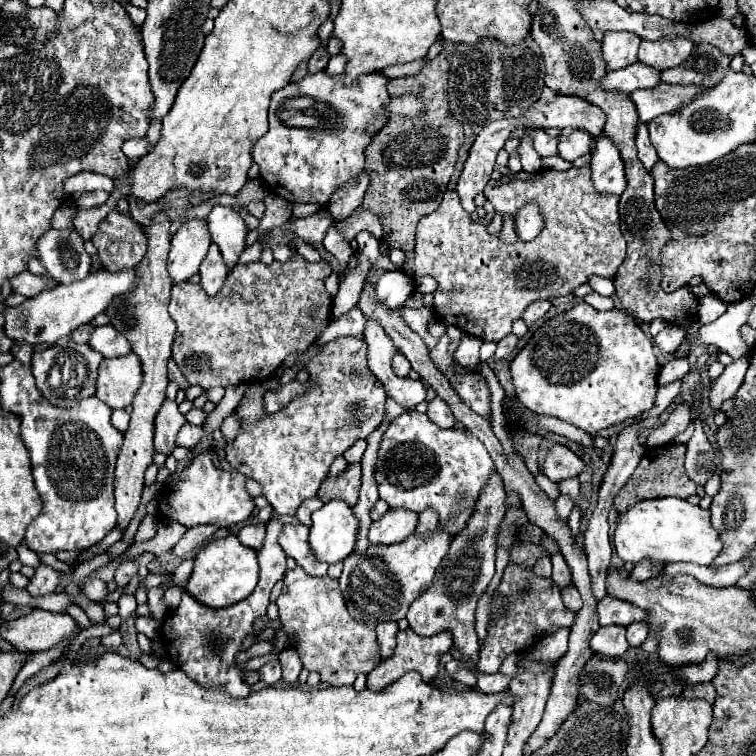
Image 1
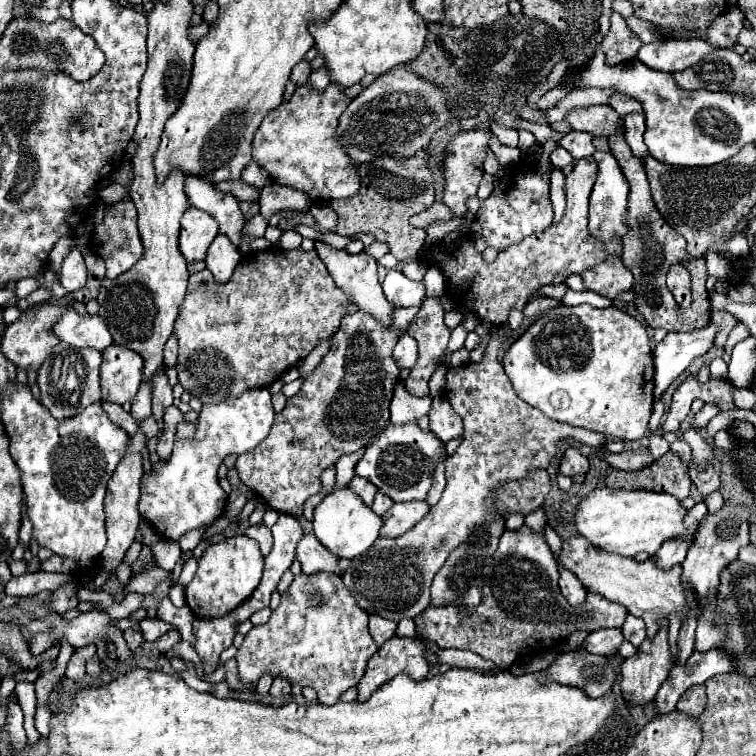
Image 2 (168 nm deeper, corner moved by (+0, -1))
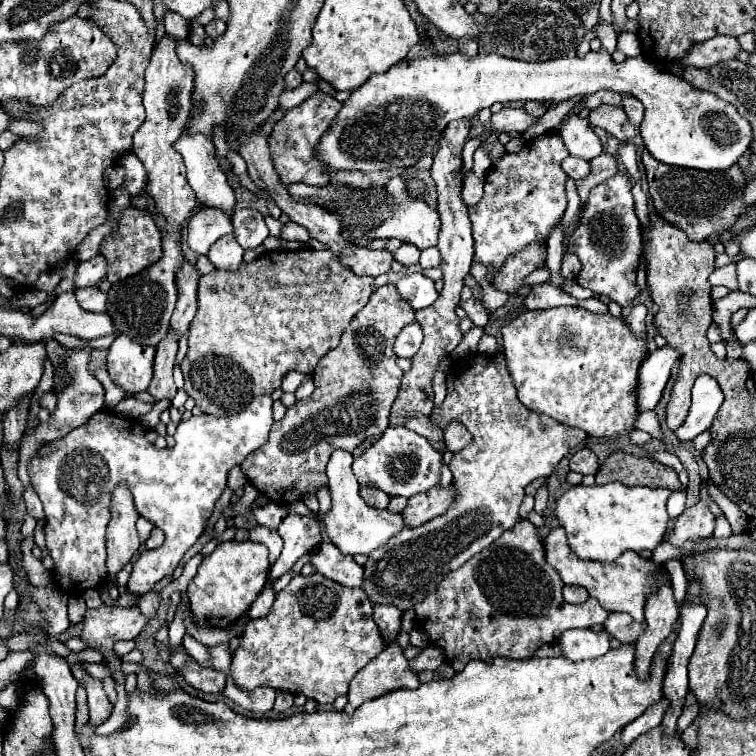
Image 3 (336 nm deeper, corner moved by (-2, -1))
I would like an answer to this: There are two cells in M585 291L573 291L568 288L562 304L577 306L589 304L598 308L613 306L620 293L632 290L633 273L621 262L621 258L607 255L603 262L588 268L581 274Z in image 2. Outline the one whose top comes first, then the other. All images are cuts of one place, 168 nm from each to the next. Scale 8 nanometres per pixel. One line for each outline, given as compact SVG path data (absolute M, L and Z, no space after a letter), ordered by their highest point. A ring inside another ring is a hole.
M607 255L603 262L588 268L581 274L586 290L602 297L618 300L620 293L632 290L633 273L621 262L621 258Z
M568 288L567 293L562 299L562 304L567 306L577 306L579 304L589 304L598 308L607 308L613 306L613 300L602 297L599 293L592 291L573 291L573 289Z

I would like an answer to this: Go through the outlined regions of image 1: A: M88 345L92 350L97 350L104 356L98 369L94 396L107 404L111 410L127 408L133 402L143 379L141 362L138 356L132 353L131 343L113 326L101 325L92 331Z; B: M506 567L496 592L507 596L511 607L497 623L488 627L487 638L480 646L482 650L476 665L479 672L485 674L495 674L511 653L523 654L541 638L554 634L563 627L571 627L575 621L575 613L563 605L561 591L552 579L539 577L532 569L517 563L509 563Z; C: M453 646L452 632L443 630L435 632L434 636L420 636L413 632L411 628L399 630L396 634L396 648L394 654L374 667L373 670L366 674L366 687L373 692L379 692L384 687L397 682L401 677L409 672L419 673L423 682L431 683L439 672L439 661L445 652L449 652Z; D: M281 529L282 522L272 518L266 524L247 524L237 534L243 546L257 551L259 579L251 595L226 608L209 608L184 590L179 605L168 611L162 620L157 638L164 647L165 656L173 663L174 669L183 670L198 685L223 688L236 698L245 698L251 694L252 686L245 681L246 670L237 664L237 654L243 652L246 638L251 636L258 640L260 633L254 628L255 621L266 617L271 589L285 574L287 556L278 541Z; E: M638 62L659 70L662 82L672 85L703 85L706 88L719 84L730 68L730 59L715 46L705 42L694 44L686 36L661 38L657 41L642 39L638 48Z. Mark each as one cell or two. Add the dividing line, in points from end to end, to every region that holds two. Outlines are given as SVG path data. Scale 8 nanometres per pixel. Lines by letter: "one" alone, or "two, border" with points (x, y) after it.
A: two, border (131, 353), (128, 352), (116, 357), (104, 358)
B: one
C: one
D: two, border (266, 524), (262, 544), (259, 549), (255, 550)
E: two, border (695, 44), (685, 60), (678, 65), (667, 67), (660, 71)

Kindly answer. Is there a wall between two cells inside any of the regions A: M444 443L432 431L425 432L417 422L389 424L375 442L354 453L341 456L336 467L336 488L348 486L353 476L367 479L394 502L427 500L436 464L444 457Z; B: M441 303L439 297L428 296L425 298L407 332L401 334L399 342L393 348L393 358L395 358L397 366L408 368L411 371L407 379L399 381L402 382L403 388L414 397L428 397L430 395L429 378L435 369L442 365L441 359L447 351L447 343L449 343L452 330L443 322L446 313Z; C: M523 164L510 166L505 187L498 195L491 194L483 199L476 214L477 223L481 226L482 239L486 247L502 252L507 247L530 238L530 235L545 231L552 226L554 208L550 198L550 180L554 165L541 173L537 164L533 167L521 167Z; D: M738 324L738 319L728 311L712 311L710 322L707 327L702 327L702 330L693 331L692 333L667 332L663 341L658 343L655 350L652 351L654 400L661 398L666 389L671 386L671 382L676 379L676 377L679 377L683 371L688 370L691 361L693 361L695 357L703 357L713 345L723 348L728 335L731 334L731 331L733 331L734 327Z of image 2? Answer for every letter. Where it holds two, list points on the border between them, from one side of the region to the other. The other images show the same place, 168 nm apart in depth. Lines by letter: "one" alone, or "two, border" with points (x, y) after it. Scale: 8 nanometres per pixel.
A: two, border (365, 448), (364, 453), (354, 465), (354, 475)
B: two, border (406, 333), (410, 334), (417, 343), (417, 357), (411, 369)
C: one
D: two, border (710, 322), (717, 328), (713, 344)

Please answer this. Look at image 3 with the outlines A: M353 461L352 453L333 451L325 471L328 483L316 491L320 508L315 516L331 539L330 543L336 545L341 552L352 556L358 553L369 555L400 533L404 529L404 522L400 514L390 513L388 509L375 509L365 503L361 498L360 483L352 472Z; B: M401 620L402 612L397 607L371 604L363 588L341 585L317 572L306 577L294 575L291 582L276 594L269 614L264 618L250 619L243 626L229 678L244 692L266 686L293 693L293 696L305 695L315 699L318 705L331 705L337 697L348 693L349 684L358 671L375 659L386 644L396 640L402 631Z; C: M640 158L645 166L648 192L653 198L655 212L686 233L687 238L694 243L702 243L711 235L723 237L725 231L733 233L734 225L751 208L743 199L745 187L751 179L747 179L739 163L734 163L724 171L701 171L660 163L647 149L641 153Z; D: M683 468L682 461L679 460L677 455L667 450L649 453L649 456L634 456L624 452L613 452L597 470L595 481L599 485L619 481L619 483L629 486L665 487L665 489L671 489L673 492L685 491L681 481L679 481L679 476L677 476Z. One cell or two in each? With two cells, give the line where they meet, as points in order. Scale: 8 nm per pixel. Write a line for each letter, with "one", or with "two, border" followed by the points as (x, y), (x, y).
A: two, border (327, 484), (331, 501), (330, 506), (324, 512), (318, 513)
B: two, border (374, 605), (371, 616), (379, 630), (380, 637), (386, 643)
C: one
D: two, border (648, 456), (672, 467), (677, 472)

